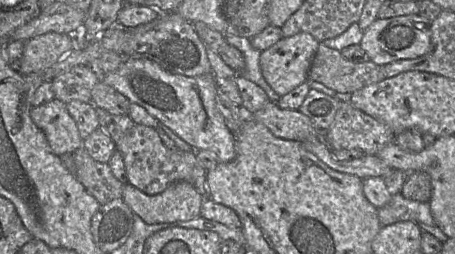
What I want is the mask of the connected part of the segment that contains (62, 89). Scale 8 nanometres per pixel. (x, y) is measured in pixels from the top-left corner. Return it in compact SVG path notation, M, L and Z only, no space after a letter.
M76 66L53 78L51 83L55 98L65 104L73 100L90 103L92 100L92 90L99 80L100 77L88 66Z

